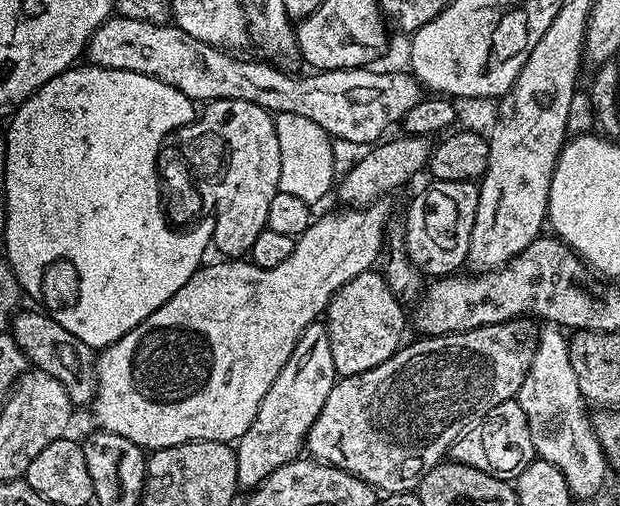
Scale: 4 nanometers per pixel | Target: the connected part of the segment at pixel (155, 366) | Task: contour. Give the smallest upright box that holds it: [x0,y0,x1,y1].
[92,199,390,451]

